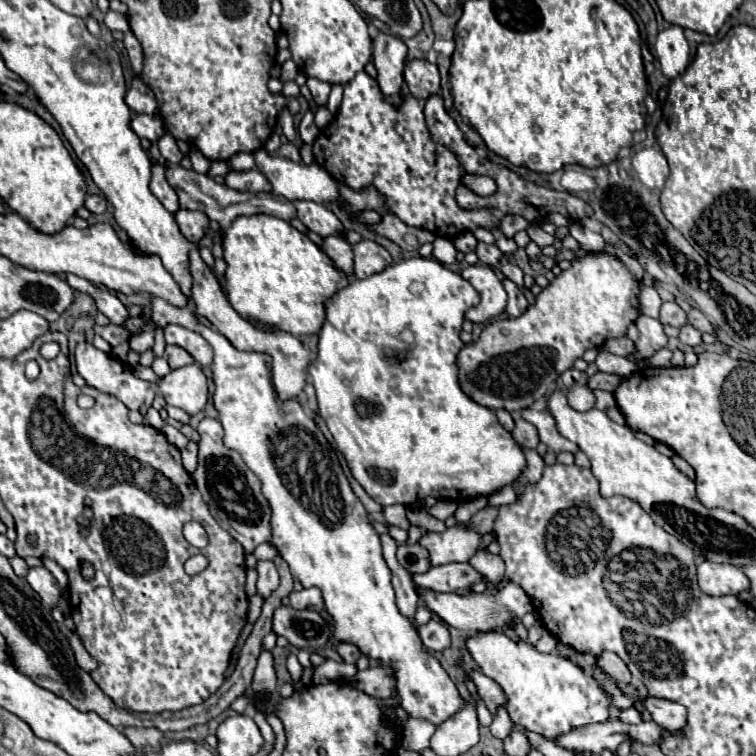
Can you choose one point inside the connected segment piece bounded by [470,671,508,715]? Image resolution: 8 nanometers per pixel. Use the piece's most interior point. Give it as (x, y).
(490, 692)

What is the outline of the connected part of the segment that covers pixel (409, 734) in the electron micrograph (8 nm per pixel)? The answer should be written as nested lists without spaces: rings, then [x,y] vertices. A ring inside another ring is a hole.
[[[410,717],[402,729],[400,745],[406,751],[422,751],[430,745],[430,737],[436,731],[436,727],[430,721],[420,721]]]

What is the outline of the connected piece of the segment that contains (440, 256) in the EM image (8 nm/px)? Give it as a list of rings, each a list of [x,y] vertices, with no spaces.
[[[436,237],[432,245],[434,245],[434,257],[436,257],[440,263],[450,265],[450,263],[456,261],[456,247],[454,247],[452,241],[442,239],[442,237]]]

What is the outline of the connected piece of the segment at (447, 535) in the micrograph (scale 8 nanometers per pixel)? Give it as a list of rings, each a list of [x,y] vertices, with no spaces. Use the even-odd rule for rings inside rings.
[[[466,525],[450,527],[442,533],[426,533],[420,539],[420,545],[430,553],[430,565],[446,565],[446,563],[464,563],[468,561],[480,545],[480,535]]]

